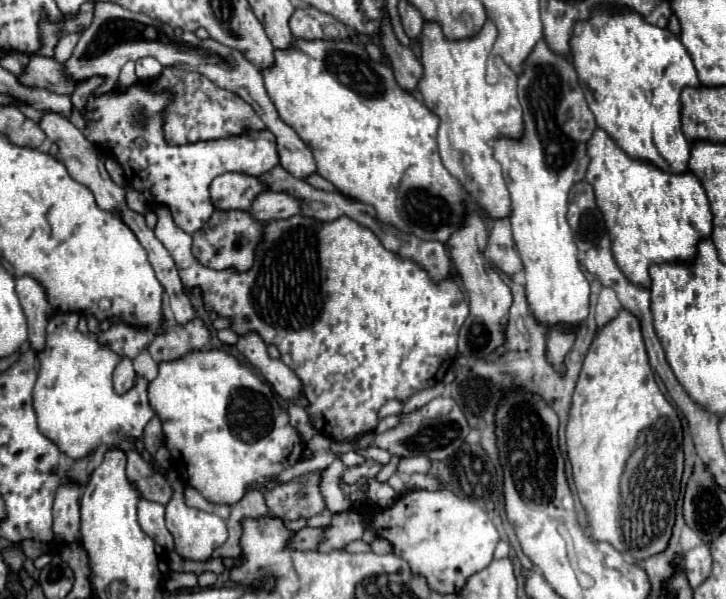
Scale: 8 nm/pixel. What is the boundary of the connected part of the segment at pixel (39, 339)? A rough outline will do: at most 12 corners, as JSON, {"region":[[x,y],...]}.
{"region":[[16,278],[30,350],[42,352],[52,312],[42,286]]}

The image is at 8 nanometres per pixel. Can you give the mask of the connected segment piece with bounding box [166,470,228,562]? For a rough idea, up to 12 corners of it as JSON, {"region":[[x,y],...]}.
{"region":[[174,470],[166,526],[176,552],[208,562],[228,540],[226,522],[184,504]]}

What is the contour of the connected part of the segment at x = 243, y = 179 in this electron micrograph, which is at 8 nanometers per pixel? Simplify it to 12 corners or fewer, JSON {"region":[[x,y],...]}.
{"region":[[226,172],[210,184],[216,208],[248,210],[270,190],[258,176]]}

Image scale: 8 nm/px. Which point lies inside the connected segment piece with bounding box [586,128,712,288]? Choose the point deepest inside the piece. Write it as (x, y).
(652, 216)

